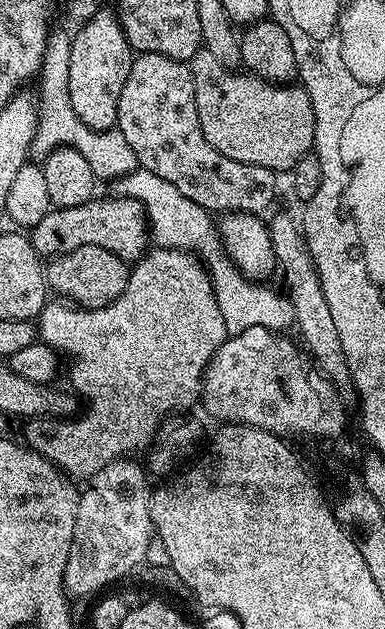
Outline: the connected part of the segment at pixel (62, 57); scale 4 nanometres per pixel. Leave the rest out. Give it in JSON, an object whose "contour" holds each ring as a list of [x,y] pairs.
{"contour":[[[50,28],[49,38],[45,54],[41,60],[41,71],[39,82],[41,81],[41,97],[39,101],[41,108],[37,124],[37,131],[32,143],[32,154],[44,157],[58,145],[70,145],[73,149],[79,151],[87,163],[90,164],[98,180],[111,181],[118,180],[129,173],[133,173],[139,166],[137,156],[132,150],[130,143],[124,139],[121,132],[116,129],[105,130],[103,132],[95,131],[87,127],[85,123],[75,114],[75,109],[71,106],[70,97],[70,75],[71,75],[71,37],[67,32]]]}

